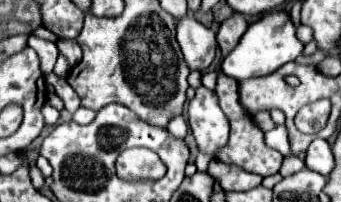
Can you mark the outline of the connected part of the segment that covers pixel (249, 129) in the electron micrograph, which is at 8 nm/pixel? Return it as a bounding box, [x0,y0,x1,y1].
[216,68,284,176]

